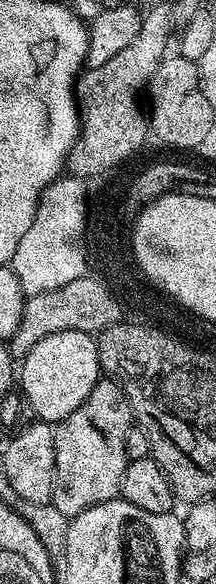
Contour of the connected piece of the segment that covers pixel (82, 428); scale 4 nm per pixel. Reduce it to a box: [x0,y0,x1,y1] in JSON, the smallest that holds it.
[52,377,134,517]

